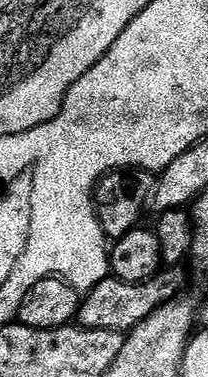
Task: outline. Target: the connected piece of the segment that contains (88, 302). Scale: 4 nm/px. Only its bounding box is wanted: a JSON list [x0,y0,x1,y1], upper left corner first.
[76,268,185,335]

